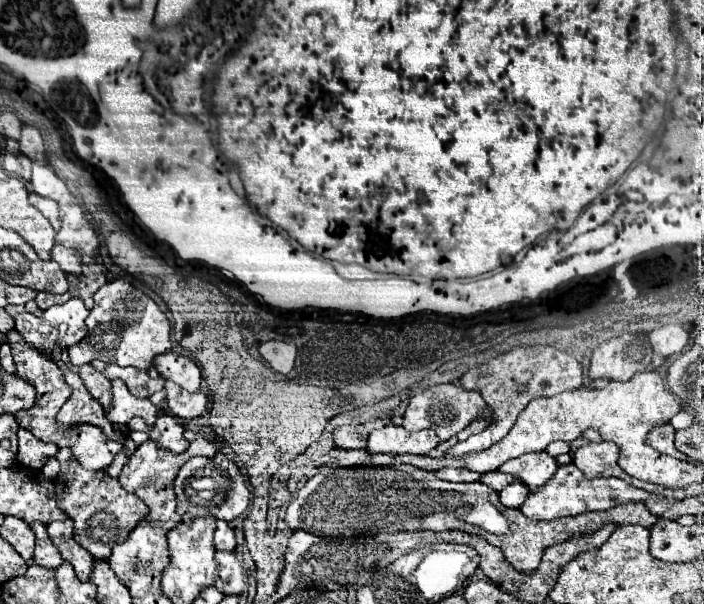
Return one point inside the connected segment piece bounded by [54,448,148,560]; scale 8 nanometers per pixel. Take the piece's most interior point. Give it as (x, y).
(104, 513)

